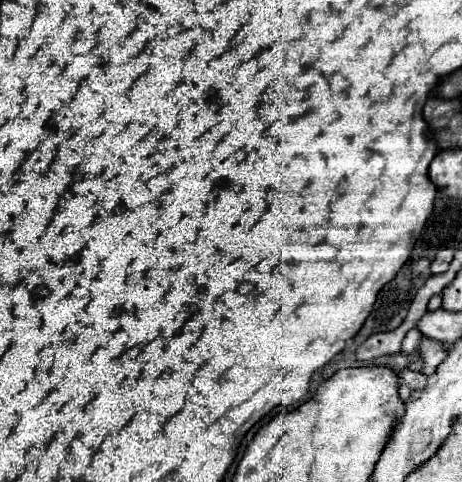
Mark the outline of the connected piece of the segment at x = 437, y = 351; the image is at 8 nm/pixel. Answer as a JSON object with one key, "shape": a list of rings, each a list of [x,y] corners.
{"shape":[[[424,340],[422,346],[420,346],[420,356],[422,356],[422,362],[424,362],[422,372],[424,372],[426,376],[430,376],[430,374],[434,374],[436,366],[446,358],[446,348],[444,348],[444,344],[440,344],[440,342]]]}

